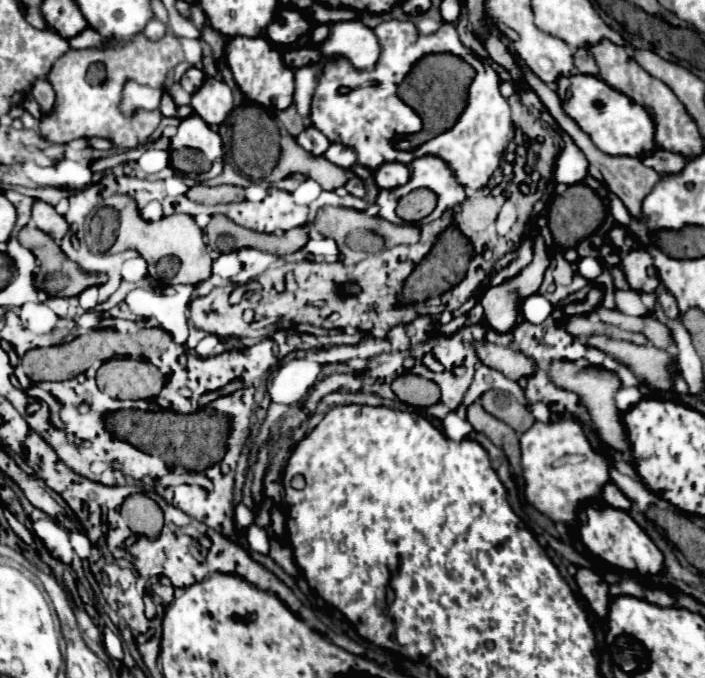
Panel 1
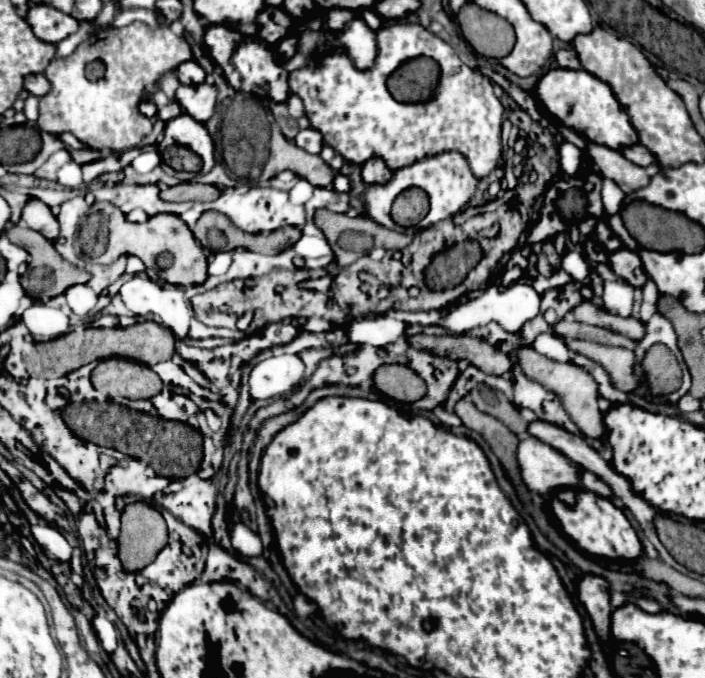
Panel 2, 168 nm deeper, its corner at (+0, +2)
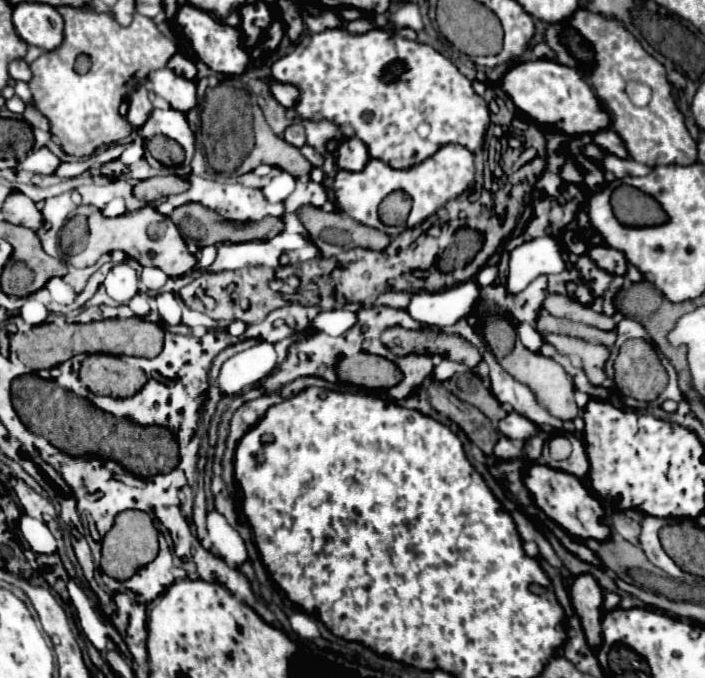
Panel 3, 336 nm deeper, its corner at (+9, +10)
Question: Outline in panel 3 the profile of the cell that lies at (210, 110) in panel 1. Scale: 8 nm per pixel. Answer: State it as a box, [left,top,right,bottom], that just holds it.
[145,69,197,113]

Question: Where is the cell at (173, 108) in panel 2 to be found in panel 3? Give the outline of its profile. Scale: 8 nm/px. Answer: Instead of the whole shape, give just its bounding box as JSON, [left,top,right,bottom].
[125,87,153,129]

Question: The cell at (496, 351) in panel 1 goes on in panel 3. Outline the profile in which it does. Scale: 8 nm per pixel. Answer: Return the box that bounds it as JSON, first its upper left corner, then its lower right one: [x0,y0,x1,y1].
[381,327,481,367]

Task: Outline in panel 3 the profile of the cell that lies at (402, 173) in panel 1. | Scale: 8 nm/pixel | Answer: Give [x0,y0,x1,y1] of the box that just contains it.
[335,137,369,171]

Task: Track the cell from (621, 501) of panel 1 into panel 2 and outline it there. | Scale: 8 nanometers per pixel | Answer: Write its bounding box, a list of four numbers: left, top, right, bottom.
[580,471,614,499]

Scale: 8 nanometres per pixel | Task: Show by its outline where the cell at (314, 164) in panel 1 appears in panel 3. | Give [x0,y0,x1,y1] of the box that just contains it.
[235,101,311,177]

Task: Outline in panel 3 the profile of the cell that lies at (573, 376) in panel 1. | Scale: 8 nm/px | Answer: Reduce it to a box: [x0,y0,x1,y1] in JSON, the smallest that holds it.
[499,341,579,421]

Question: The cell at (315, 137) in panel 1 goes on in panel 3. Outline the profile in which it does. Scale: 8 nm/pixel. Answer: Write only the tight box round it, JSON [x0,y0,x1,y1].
[283,123,305,147]

